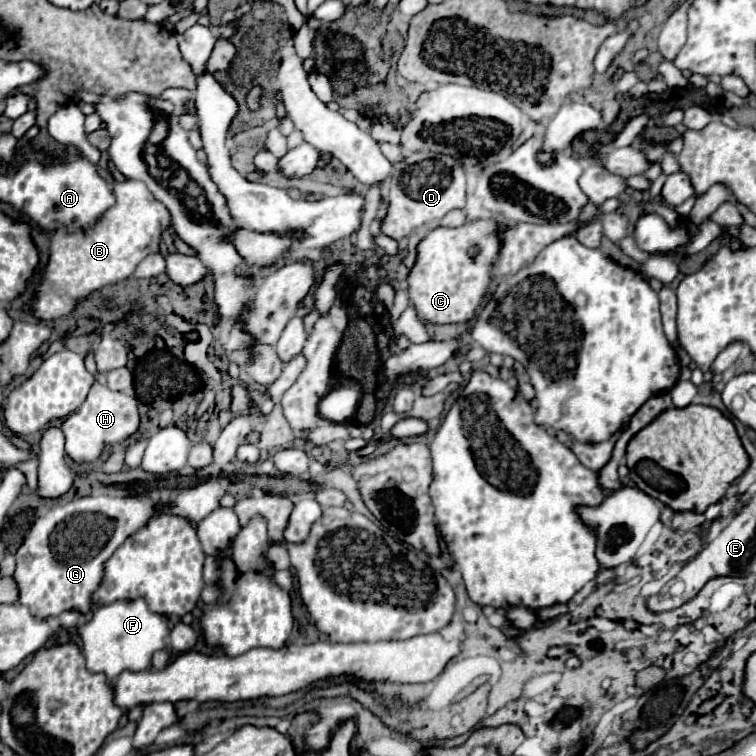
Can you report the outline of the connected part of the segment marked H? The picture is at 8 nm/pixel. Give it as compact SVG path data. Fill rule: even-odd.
M94 382L86 402L70 414L70 418L62 420L62 432L66 436L66 456L76 464L82 462L96 462L108 444L122 444L124 440L132 438L140 430L140 414L138 414L138 400L124 392L110 390L104 384Z

